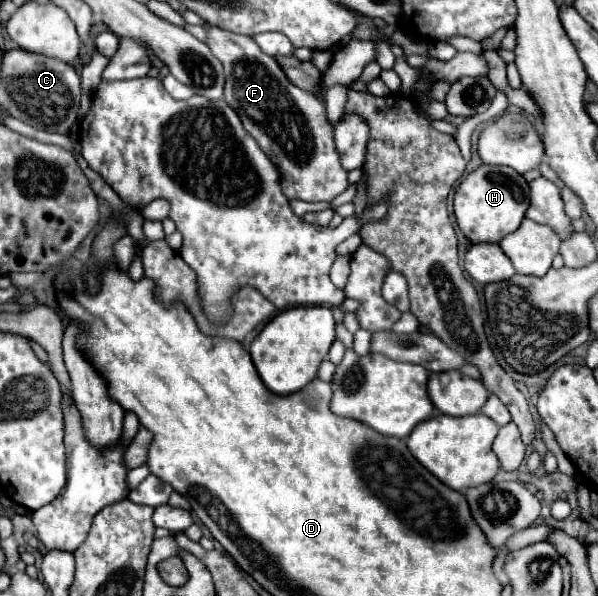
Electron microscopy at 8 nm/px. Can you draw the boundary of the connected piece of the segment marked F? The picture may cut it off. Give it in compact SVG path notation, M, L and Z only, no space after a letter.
M210 23L204 27L208 47L224 65L224 101L238 111L246 131L250 131L262 151L274 159L274 165L282 175L284 195L288 199L330 203L336 195L346 191L348 173L342 171L342 165L338 163L338 151L334 151L334 129L326 119L324 101L318 95L306 93L288 83L274 57L262 53L254 39L234 35Z

